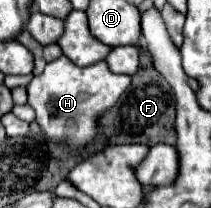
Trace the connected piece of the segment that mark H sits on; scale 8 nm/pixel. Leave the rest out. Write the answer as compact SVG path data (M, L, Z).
M66 56L48 62L40 76L34 76L28 84L28 104L36 112L36 122L46 136L62 140L72 148L86 146L96 138L96 118L112 108L120 94L130 86L130 76L110 72L106 62L96 62L90 66L76 66Z

